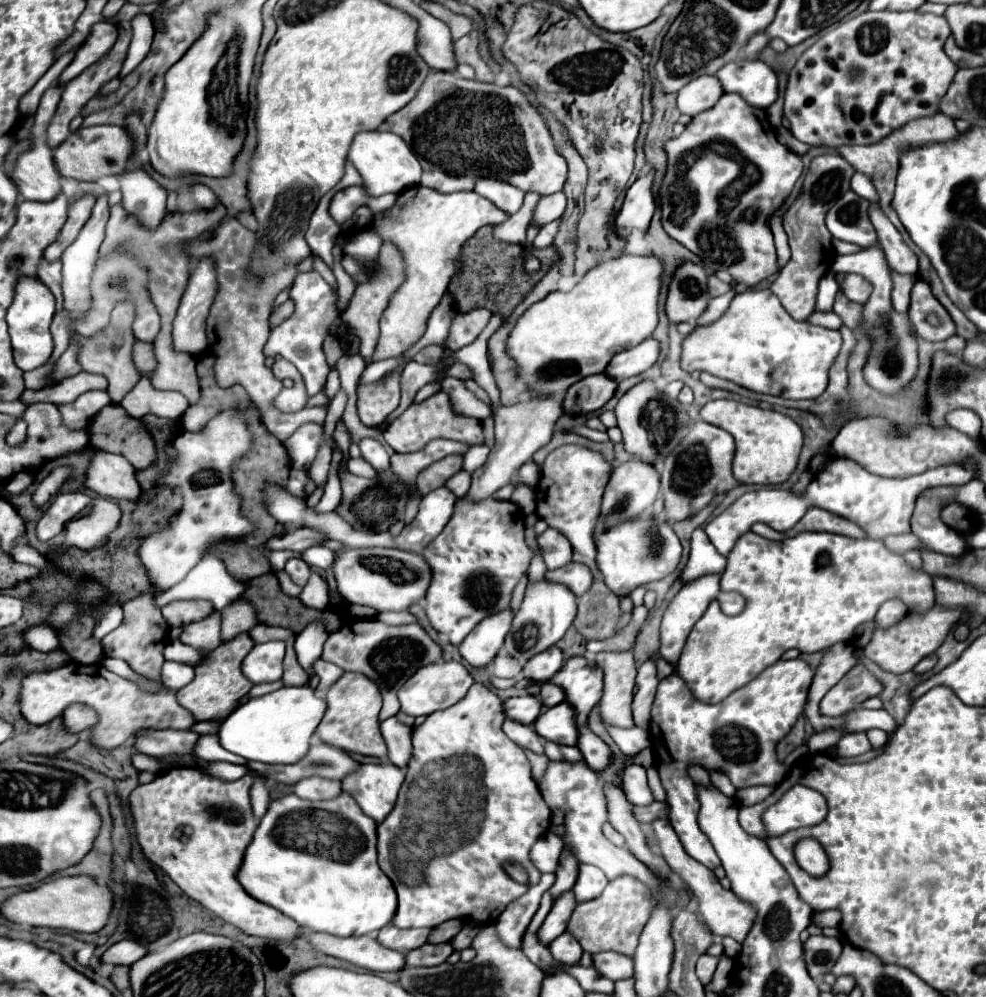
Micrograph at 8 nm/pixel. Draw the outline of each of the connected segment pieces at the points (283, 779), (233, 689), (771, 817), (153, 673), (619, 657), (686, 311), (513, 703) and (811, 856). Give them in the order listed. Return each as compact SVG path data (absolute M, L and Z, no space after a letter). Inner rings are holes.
M316 743L310 747L308 755L300 759L300 763L294 763L292 767L276 767L276 765L266 765L258 761L250 761L248 767L254 773L260 773L274 783L286 783L292 785L296 779L304 777L324 777L324 779L336 779L340 781L348 771L354 771L360 763L356 763L352 757L348 757L342 749L330 747L326 743Z
M242 633L228 643L220 643L212 651L212 659L208 659L206 665L196 667L196 675L190 681L190 685L176 691L178 703L184 709L188 709L196 721L220 721L226 715L230 715L230 711L236 709L238 701L244 695L248 695L248 691L252 689L252 683L240 671L242 659L250 653L252 647L254 647L254 643L248 633Z
M796 785L762 815L767 837L779 836L798 827L810 827L824 821L828 813L826 799L804 785Z
M142 595L140 599L132 599L132 603L124 603L122 608L122 623L114 629L114 633L104 637L104 655L124 659L136 673L160 681L160 669L164 663L164 655L160 655L160 651L164 649L164 643L168 643L170 637L162 613L154 607L154 597Z
M602 651L596 663L604 669L604 693L600 699L602 723L614 727L632 727L632 689L636 665L632 651Z
M690 261L676 271L666 299L666 313L672 323L696 321L706 311L710 301L706 281L706 271Z
M522 695L522 697L512 697L504 703L504 713L510 719L518 719L520 723L532 725L538 715L542 713L542 703L534 695Z
M810 837L800 839L794 845L794 857L796 857L796 863L812 877L822 877L824 871L830 869L828 855L816 839L810 839Z

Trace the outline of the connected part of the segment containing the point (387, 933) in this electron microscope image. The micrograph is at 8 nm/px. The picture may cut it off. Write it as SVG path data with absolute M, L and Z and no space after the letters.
M386 925L378 931L376 939L388 949L396 949L396 951L406 953L410 949L424 945L428 933L430 933L430 929L398 929L398 927Z

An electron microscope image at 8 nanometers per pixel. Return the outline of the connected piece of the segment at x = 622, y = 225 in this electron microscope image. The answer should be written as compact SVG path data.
M650 169L648 173L640 175L636 183L628 189L624 205L616 217L616 229L622 237L628 237L634 229L646 229L654 211L656 211L656 201L652 193L652 183L654 183L656 171Z

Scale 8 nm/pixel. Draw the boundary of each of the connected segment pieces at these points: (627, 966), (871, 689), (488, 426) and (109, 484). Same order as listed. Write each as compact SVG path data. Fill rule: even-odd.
M596 953L592 955L592 963L594 963L594 969L606 979L618 981L618 979L632 977L632 959L628 959L626 955Z
M858 663L850 669L840 683L836 683L820 703L820 711L830 717L840 717L856 707L860 707L866 699L878 697L882 693L882 683L862 665Z
M494 415L484 419L482 427L484 427L484 443L492 448L494 446Z
M96 451L86 473L86 485L100 495L134 501L141 493L135 476L133 466L124 457Z

